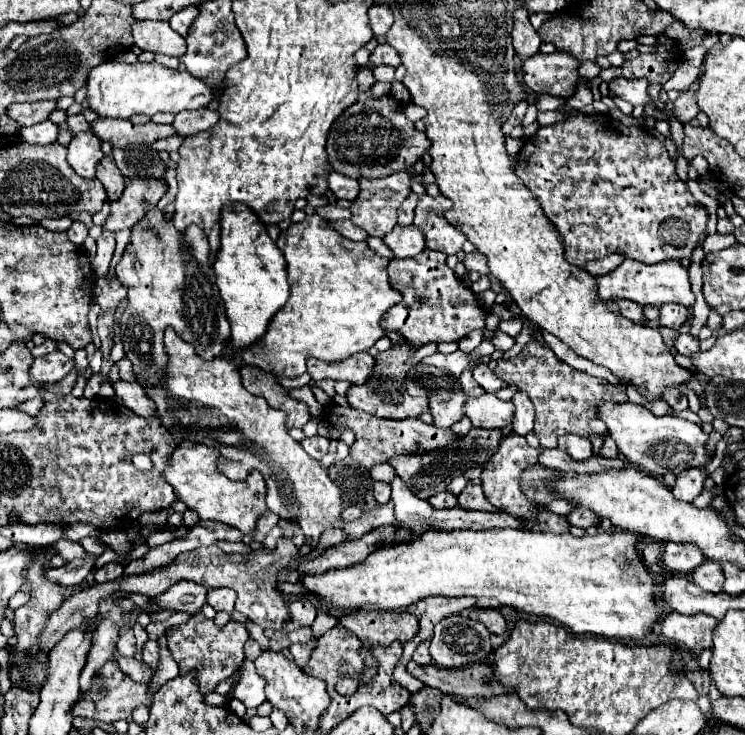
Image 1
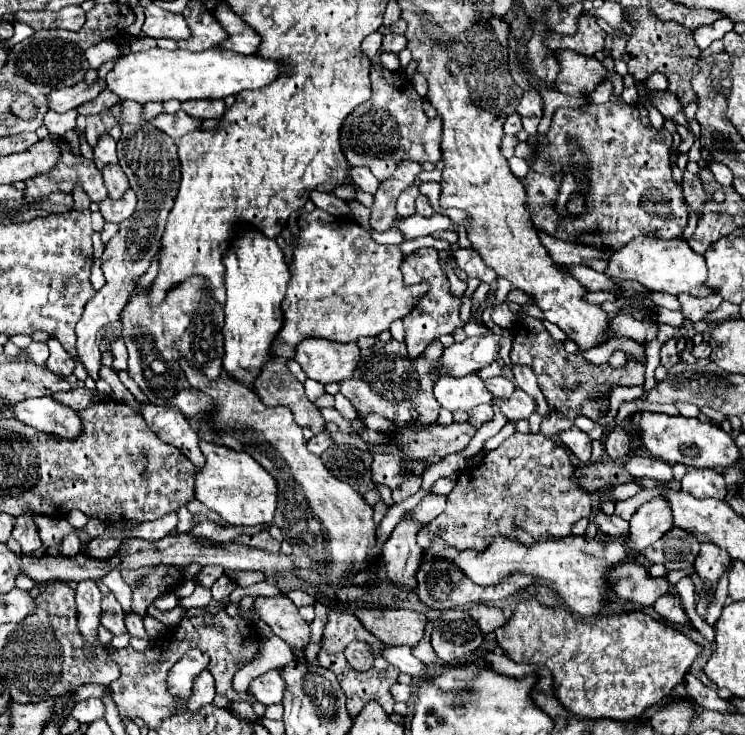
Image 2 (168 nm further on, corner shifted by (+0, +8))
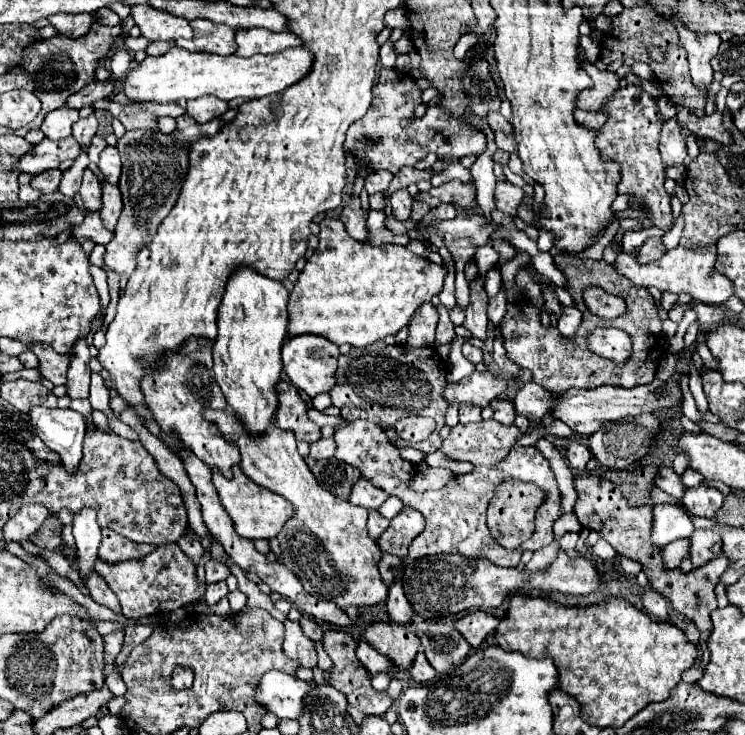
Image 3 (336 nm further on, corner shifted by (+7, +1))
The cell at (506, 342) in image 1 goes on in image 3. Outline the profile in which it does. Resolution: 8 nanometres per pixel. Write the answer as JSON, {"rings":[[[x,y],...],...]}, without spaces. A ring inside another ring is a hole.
{"rings":[[[490,269],[486,273],[486,293],[488,293],[488,297],[496,297],[498,291],[500,291],[500,285],[502,285],[500,271],[498,269]]]}

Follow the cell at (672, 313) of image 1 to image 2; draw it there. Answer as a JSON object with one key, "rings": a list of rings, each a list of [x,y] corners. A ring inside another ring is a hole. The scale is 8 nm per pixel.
{"rings":[[[679,294],[677,296],[681,306],[683,306],[683,316],[697,322],[697,320],[703,320],[709,312],[717,310],[717,306],[723,302],[723,298],[719,294],[709,294],[705,298],[695,298],[695,296],[689,296],[689,294]]]}

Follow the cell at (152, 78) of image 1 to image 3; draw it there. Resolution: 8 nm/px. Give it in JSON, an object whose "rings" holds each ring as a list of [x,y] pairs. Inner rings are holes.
{"rings":[[[172,47],[166,55],[146,57],[142,63],[136,63],[122,79],[124,95],[134,103],[154,101],[154,103],[176,103],[180,99],[198,99],[204,95],[214,95],[222,101],[230,99],[258,99],[264,95],[274,95],[300,81],[312,65],[312,53],[304,47],[284,49],[272,55],[254,55],[248,59],[212,53],[192,53],[180,47]]]}

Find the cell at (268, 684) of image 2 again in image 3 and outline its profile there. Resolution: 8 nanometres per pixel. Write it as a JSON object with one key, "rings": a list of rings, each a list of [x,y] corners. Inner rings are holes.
{"rings":[[[268,671],[256,685],[256,701],[276,717],[296,719],[302,713],[302,697],[308,695],[310,685],[280,671]]]}

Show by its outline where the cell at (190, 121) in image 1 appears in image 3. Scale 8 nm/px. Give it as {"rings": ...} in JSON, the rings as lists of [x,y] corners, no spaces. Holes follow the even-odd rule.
{"rings":[[[200,97],[196,101],[188,101],[188,105],[186,105],[186,113],[194,121],[202,121],[202,123],[212,121],[226,111],[228,111],[228,103],[220,101],[218,97]]]}

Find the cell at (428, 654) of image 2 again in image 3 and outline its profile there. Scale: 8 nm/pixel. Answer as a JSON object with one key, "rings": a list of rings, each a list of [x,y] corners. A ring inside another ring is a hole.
{"rings":[[[420,651],[420,653],[416,655],[416,659],[414,659],[412,667],[410,667],[410,675],[412,675],[412,679],[414,679],[416,683],[424,685],[424,683],[432,681],[438,673],[432,669],[432,665],[428,665],[428,659],[426,659],[426,657],[424,657],[424,653]]]}

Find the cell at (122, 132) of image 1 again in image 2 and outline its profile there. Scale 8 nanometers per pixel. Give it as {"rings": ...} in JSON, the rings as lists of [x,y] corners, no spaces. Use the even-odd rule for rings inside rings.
{"rings":[[[179,110],[175,114],[161,114],[153,120],[153,124],[159,126],[159,130],[169,134],[171,138],[181,138],[189,132],[195,132],[195,130],[203,128],[203,120],[193,118],[193,116],[185,114],[183,110]]]}

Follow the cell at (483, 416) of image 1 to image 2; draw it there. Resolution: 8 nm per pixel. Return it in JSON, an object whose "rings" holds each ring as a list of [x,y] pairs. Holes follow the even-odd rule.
{"rings":[[[515,388],[513,398],[509,398],[507,402],[499,402],[499,400],[493,400],[493,402],[501,408],[501,412],[509,420],[527,420],[537,410],[537,402],[521,388]]]}

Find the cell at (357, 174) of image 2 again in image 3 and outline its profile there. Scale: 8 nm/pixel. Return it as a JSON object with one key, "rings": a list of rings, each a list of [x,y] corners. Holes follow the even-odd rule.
{"rings":[[[376,171],[376,173],[370,173],[370,175],[364,179],[364,189],[368,191],[368,195],[386,191],[390,179],[392,179],[392,173],[388,173],[388,171]]]}

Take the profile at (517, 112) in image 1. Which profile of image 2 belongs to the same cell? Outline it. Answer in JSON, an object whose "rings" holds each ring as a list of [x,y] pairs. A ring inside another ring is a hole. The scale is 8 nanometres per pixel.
{"rings":[[[517,112],[509,114],[507,120],[505,120],[505,134],[515,136],[515,134],[519,134],[521,130],[523,130],[523,126],[521,126],[521,116],[519,116]]]}

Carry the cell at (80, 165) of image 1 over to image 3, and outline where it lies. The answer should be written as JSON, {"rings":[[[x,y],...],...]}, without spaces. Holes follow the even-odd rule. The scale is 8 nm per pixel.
{"rings":[[[106,147],[100,153],[98,169],[106,177],[108,183],[118,183],[118,177],[120,177],[120,157],[118,157],[118,149],[116,147]]]}

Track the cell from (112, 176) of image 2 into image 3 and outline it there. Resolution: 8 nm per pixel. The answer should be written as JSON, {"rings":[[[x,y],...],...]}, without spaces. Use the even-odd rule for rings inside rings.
{"rings":[[[102,183],[102,209],[100,209],[100,215],[102,215],[102,221],[104,225],[114,231],[114,225],[120,217],[120,211],[122,211],[122,197],[120,197],[120,191],[118,191],[118,185],[112,185],[112,183]]]}

